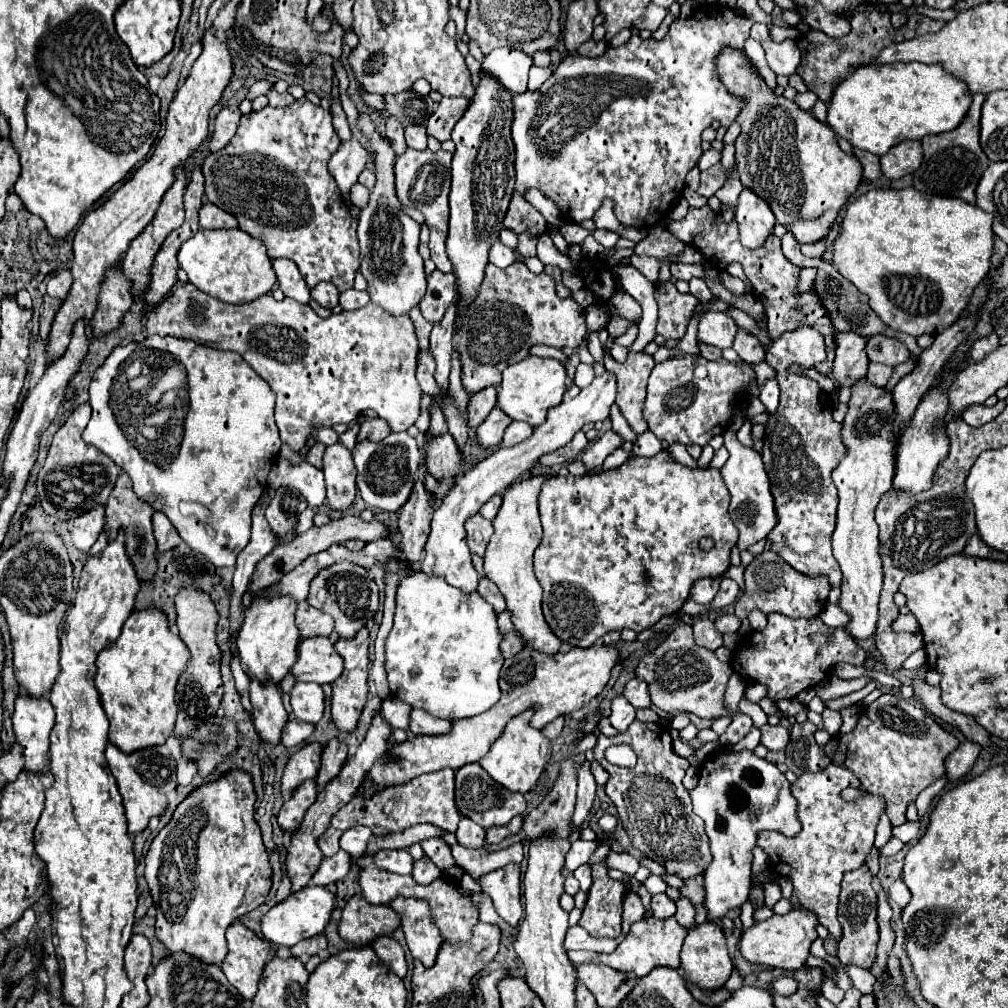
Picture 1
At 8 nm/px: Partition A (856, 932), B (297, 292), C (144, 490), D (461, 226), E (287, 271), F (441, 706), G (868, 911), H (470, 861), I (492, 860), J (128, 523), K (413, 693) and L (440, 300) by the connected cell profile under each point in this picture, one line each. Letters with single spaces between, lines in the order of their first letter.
A G
B E
C
D
F K
H I
J
L

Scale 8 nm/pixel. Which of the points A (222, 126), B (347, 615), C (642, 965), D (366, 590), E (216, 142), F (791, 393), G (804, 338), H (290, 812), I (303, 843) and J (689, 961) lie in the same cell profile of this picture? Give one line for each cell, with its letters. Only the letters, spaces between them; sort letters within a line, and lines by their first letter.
A E
B D
C
F G
H
I
J

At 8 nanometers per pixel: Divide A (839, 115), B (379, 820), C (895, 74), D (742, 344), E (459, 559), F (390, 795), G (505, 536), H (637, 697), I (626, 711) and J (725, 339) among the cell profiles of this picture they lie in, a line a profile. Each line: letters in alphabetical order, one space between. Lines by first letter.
A C
B F
D
E
G
H
I
J

